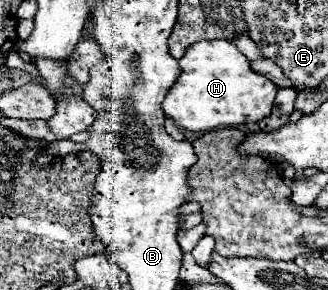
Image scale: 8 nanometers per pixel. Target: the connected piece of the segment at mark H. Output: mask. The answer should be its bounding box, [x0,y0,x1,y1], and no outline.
[163,40,277,132]

